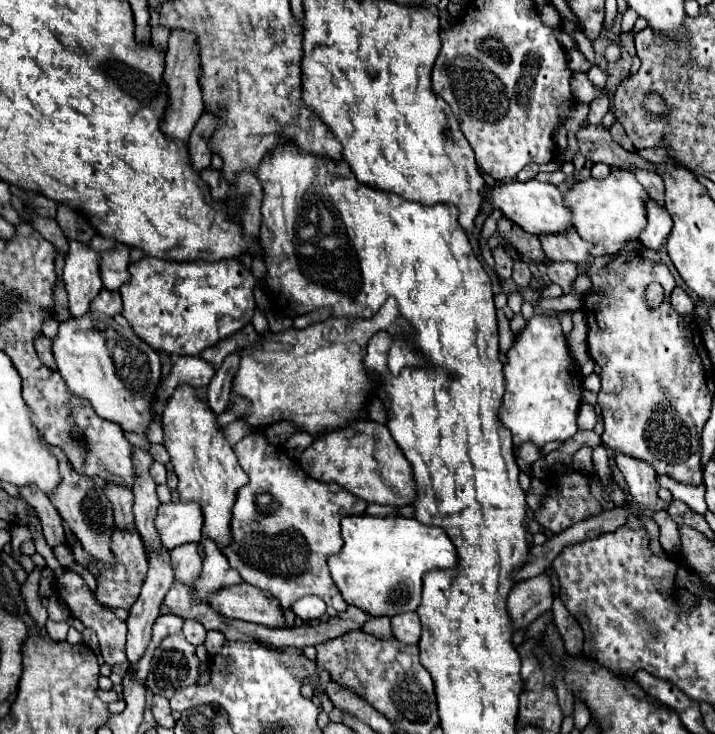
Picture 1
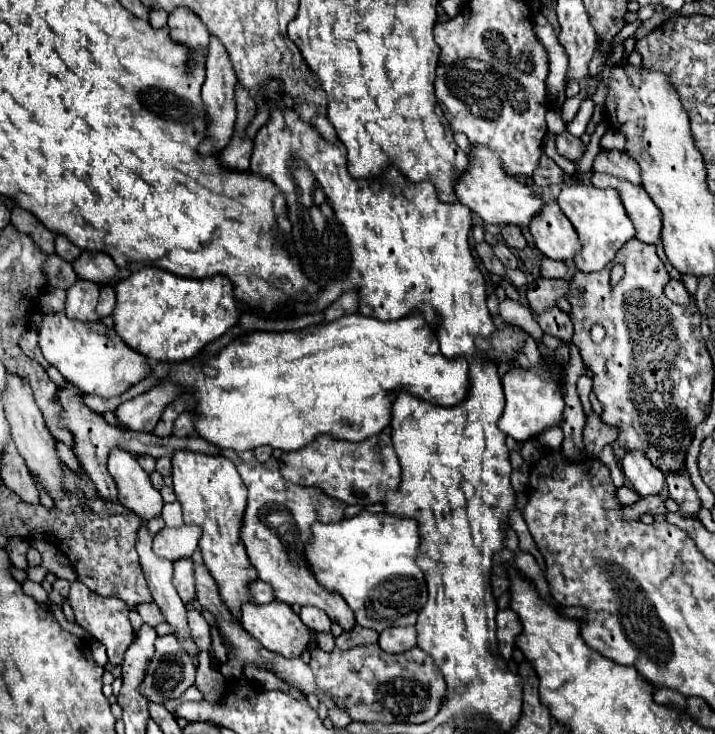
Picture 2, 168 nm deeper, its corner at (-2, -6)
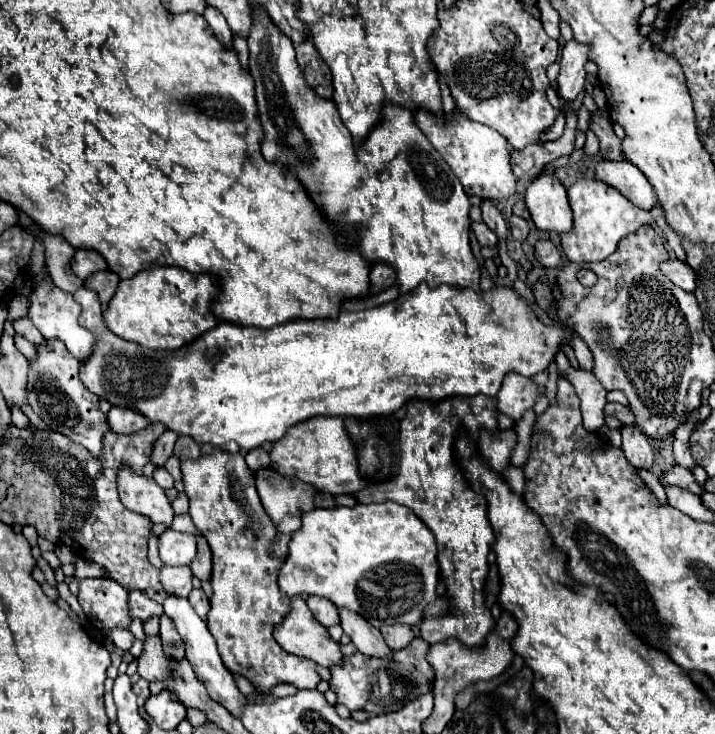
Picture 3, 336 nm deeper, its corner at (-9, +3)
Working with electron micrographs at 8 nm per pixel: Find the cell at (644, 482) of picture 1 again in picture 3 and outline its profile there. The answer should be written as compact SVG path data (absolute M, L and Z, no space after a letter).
M622 427L622 451L628 463L636 469L654 467L654 451L638 427Z

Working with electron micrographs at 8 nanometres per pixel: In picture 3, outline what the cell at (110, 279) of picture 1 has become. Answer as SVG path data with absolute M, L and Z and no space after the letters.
M78 249L74 259L72 259L72 271L84 281L88 279L92 273L96 271L106 271L108 269L108 263L106 259L94 251L94 249Z

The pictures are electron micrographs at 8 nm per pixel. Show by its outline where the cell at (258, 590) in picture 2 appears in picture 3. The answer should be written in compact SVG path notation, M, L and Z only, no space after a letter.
M384 501L304 513L302 527L290 539L288 559L278 571L278 589L288 597L302 593L326 597L338 607L360 613L376 627L396 623L416 625L422 621L426 607L438 599L438 575L436 539L432 531L408 507Z

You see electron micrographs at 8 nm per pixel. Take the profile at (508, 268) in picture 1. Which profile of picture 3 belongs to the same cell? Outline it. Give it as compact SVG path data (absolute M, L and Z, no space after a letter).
M472 223L472 231L474 231L474 235L482 247L496 247L498 245L496 235L484 223Z

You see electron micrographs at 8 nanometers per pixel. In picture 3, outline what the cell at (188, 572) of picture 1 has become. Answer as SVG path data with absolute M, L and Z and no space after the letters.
M164 565L160 569L160 581L162 581L166 593L176 593L180 597L188 597L190 591L194 589L192 579L194 579L192 571L188 567L184 567L184 565L180 565L180 567Z

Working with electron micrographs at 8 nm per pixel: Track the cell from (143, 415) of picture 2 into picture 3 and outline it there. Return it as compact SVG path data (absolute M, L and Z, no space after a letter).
M114 405L108 411L108 423L112 425L112 431L116 431L116 433L134 433L134 431L144 429L150 421L132 407Z

